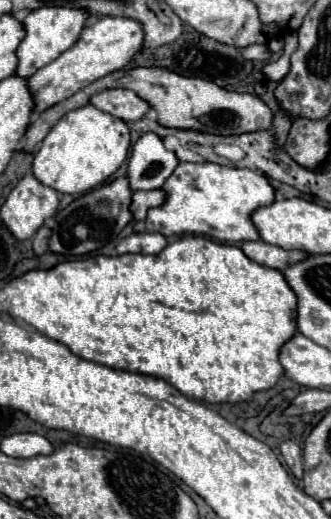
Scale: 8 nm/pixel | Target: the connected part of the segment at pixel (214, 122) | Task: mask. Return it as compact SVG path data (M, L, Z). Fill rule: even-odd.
M134 68L134 70L118 70L112 72L86 88L78 90L74 96L32 114L32 122L26 132L26 152L36 152L38 146L42 144L42 138L52 130L52 126L66 116L70 110L76 110L80 106L86 106L90 98L96 92L110 90L110 88L126 88L136 92L140 98L144 98L152 110L158 112L158 122L168 128L186 128L186 130L198 130L198 132L210 132L210 134L242 134L242 132L254 132L254 130L266 130L272 124L272 112L270 108L252 94L238 94L238 92L228 92L214 82L202 80L202 78L184 78L168 70L160 68Z

